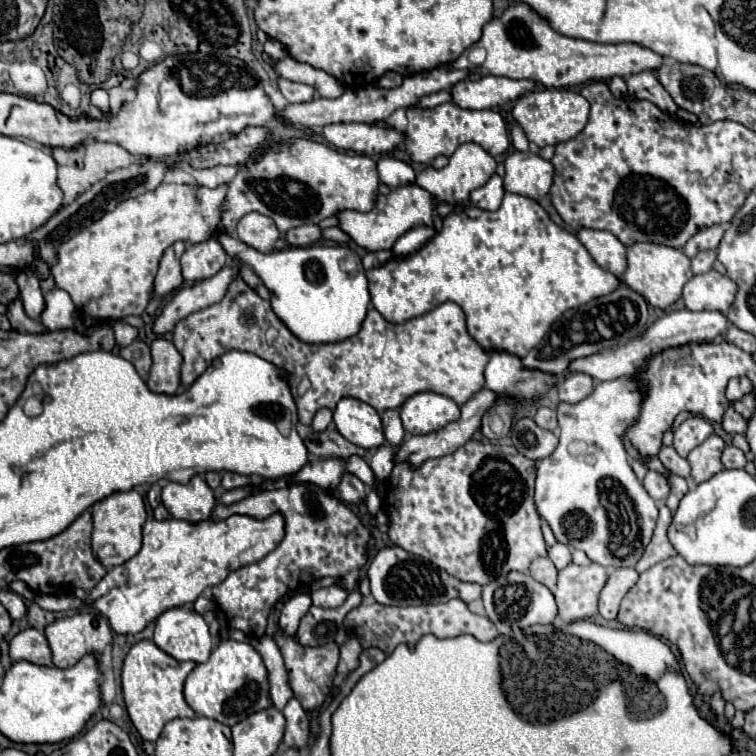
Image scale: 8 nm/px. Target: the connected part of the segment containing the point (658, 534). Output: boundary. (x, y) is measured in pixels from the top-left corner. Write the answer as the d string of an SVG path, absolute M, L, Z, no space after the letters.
M663 504L663 506L659 508L659 520L657 520L653 538L651 538L649 546L645 548L641 560L639 560L637 566L635 566L637 572L645 572L645 570L649 570L651 566L655 566L657 562L661 562L661 560L665 560L665 558L671 558L671 556L677 556L673 544L671 544L669 538L667 538L667 528L671 526L671 516L673 516L671 510Z

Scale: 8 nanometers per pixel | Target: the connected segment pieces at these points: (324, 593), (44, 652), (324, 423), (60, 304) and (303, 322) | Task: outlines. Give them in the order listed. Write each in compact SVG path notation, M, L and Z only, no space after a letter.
M329 586L329 588L321 588L317 592L311 594L313 604L321 606L321 608L337 608L339 604L345 602L347 598L347 590L339 588L339 586Z
M27 628L21 630L9 644L9 656L17 662L17 660L27 660L39 666L51 666L51 648L47 638L35 630L35 628Z
M321 408L321 410L315 414L311 428L313 428L315 432L323 432L323 430L329 428L331 422L333 422L333 412L331 412L329 408Z
M53 288L45 294L45 308L41 314L41 324L47 330L63 330L75 326L75 304L65 290Z
M217 226L217 232L225 252L251 266L261 282L269 288L273 312L299 340L307 344L329 344L347 340L355 336L355 332L359 332L371 302L369 280L363 268L355 276L341 272L339 262L347 256L347 246L315 244L263 254L249 244L243 244L237 236L227 236L227 232L223 232L223 226Z

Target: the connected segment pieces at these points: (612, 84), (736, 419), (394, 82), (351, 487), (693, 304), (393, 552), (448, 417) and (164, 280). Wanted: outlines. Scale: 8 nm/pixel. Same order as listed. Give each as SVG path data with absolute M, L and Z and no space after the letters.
M618 76L613 77L609 81L608 86L609 86L612 94L616 98L624 98L625 97L625 95L627 93L627 86L626 86L624 79L622 79L621 77L618 77Z
M727 408L723 416L723 430L729 434L745 434L747 420L743 420L743 416L739 416L733 408Z
M387 72L377 80L379 88L399 88L399 84L403 84L403 76L397 72Z
M347 472L347 476L343 476L343 480L337 486L337 492L339 492L341 500L351 502L351 504L361 504L367 496L365 484L357 476L351 476L351 472Z
M709 270L705 274L693 276L683 286L683 300L685 306L693 312L717 310L727 314L735 300L735 292L735 282L729 276L719 274L717 270Z
M389 546L381 548L375 558L369 562L367 576L371 580L371 594L379 604L389 606L413 606L413 604L441 604L453 598L461 598L463 602L473 602L481 598L481 586L455 580L455 576L441 570L437 564L421 560L419 556L399 548Z
M419 392L401 406L403 428L411 434L431 434L459 418L459 404L443 394Z
M179 240L179 242L175 242L173 246L169 246L165 250L165 254L161 258L161 264L159 264L157 278L155 278L153 296L165 296L165 294L169 294L171 290L175 290L183 282L179 258L185 252L185 248L187 248L187 242Z

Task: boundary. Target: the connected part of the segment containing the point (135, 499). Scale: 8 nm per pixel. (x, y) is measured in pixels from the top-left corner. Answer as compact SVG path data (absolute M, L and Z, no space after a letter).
M135 490L117 492L117 494L107 496L105 500L91 506L91 514L93 514L93 550L103 544L113 544L123 562L127 562L139 552L141 528L147 518L147 512L145 512L143 498Z

